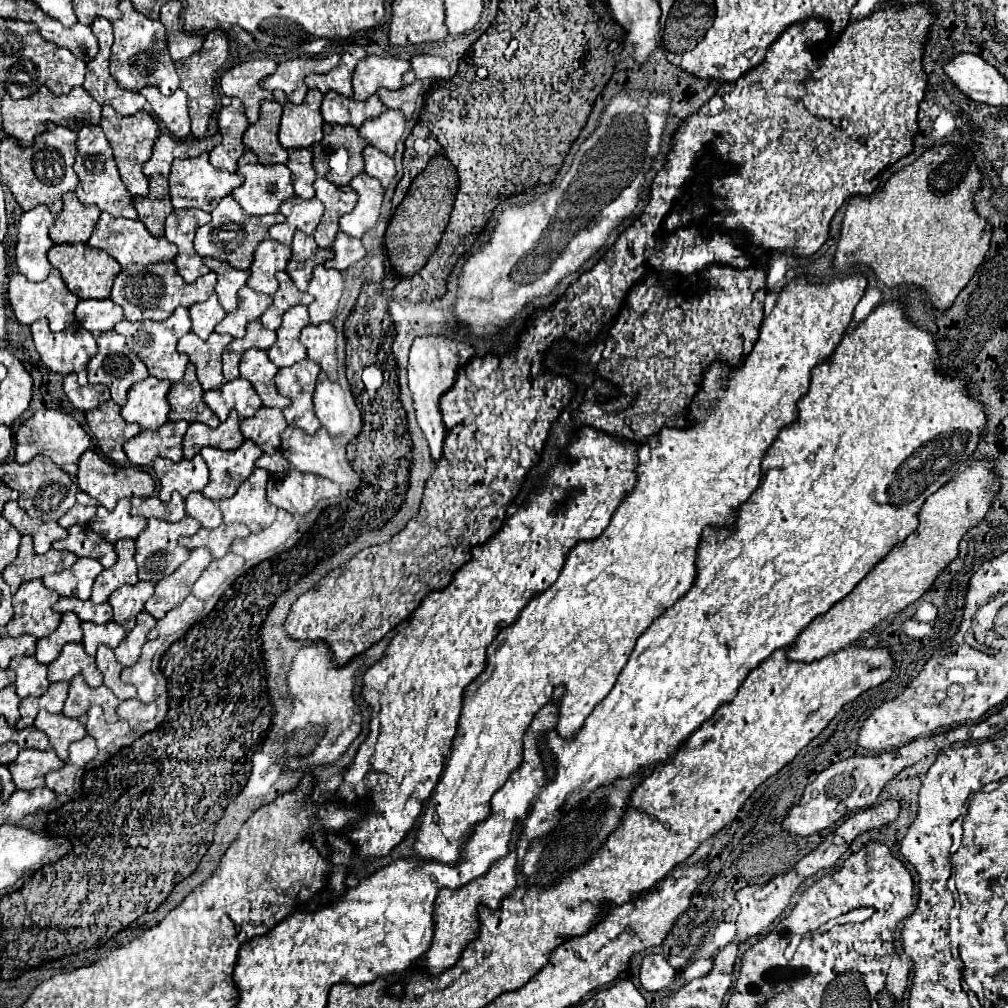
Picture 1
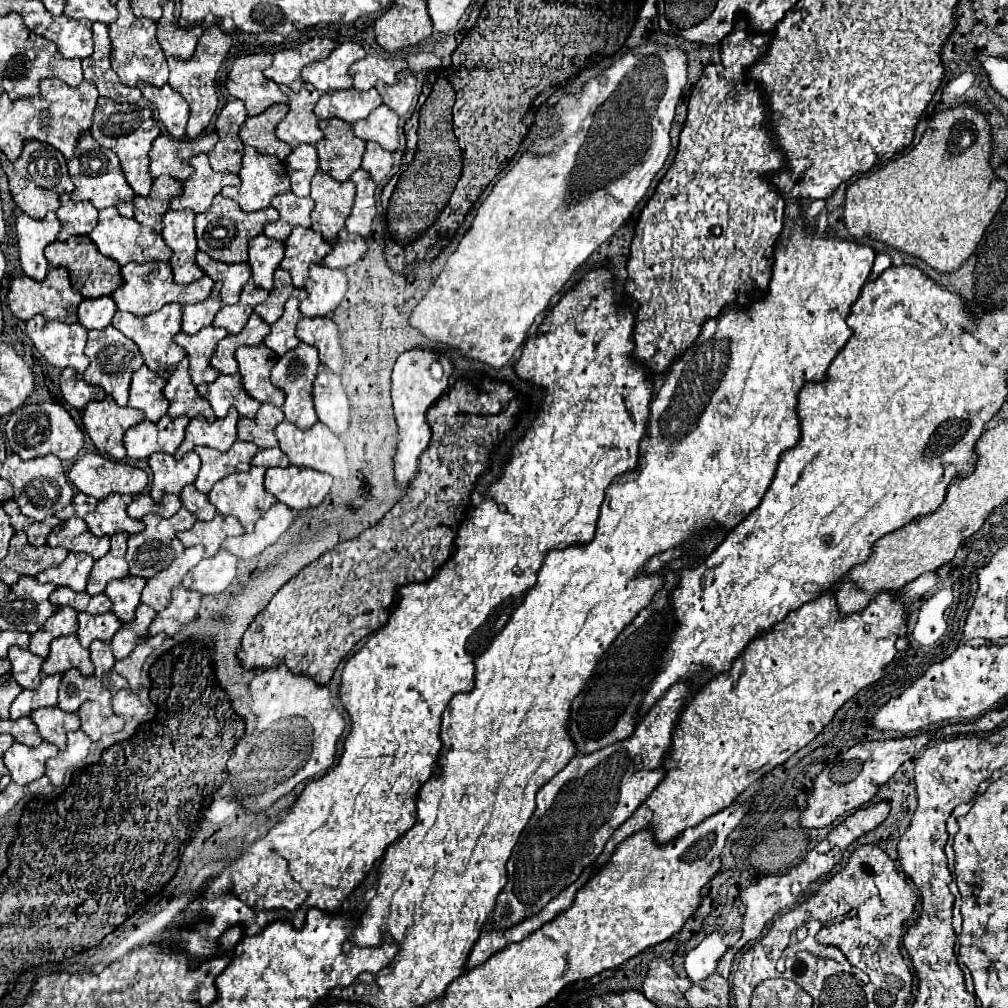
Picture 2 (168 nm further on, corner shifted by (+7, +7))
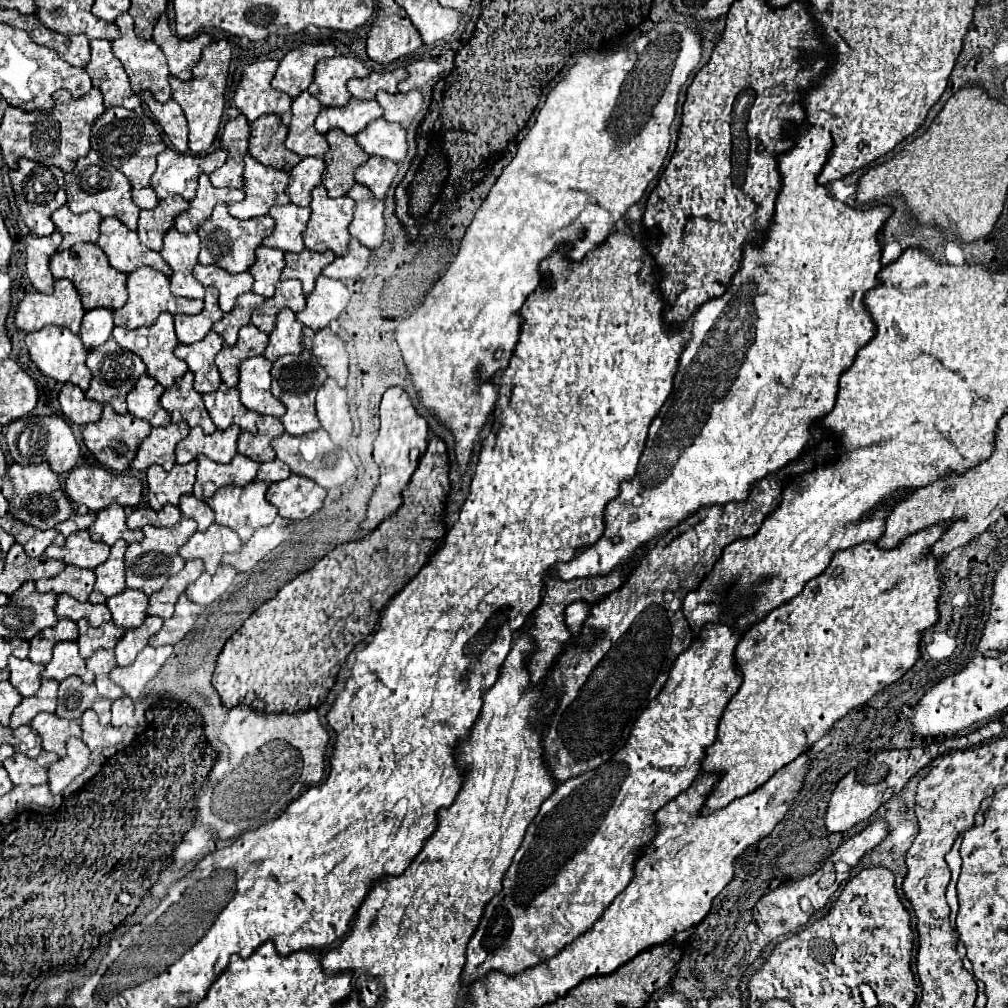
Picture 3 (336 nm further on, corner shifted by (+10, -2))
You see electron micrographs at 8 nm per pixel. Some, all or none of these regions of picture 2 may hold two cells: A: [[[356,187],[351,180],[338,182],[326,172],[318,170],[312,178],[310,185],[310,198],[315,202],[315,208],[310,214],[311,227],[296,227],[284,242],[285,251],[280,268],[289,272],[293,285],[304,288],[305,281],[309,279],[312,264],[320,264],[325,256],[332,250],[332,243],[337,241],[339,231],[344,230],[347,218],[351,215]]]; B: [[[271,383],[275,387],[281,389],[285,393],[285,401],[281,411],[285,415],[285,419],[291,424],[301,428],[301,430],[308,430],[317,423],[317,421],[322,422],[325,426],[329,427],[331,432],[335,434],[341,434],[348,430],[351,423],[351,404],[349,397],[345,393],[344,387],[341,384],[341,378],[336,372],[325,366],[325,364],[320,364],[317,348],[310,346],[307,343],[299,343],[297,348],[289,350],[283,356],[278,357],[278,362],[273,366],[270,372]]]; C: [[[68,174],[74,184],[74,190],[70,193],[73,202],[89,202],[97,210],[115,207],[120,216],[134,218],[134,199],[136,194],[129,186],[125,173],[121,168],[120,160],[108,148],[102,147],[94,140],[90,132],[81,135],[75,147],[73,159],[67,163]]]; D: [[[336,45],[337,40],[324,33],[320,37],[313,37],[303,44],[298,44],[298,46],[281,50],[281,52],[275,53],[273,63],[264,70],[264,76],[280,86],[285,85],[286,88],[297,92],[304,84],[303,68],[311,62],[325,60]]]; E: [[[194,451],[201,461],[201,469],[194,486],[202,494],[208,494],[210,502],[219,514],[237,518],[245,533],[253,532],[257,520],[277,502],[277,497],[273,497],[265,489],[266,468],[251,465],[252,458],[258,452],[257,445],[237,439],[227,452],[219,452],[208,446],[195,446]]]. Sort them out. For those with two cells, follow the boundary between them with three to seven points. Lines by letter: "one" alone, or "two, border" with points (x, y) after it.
A: two, border (309, 227), (318, 231), (331, 243)
B: two, border (320, 364), (313, 379), (311, 395), (318, 420)
C: one
D: one
E: two, border (252, 467), (246, 471), (234, 471), (225, 475), (213, 485), (208, 493)

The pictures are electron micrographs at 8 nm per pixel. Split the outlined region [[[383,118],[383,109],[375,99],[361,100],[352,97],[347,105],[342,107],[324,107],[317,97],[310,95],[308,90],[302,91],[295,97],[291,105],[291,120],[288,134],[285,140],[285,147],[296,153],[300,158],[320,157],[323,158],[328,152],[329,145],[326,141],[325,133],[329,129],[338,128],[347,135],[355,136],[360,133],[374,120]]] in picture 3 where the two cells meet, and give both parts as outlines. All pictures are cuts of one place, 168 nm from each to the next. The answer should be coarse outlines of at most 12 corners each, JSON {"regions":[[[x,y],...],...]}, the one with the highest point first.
{"regions":[[[308,90],[292,101],[285,147],[323,158],[326,136],[315,129],[322,107]],[[352,97],[342,107],[322,107],[315,129],[338,128],[355,136],[383,118],[375,99]]]}

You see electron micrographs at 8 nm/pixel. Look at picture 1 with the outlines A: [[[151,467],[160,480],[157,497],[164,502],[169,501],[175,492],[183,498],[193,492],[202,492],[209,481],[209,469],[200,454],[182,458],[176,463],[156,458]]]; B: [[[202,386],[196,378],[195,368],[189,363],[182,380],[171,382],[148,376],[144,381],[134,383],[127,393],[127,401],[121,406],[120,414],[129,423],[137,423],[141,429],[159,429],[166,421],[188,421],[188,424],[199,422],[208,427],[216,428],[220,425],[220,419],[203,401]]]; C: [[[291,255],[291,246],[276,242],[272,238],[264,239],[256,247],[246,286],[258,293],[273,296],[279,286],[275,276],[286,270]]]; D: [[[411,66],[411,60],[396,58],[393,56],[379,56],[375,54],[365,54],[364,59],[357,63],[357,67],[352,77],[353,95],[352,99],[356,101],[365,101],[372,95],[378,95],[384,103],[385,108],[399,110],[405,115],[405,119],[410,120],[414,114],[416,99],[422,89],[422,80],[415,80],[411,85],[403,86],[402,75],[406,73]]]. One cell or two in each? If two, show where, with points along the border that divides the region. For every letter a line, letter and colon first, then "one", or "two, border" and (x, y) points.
A: one
B: two, border (171, 382), (166, 396), (170, 407), (168, 413), (169, 420)
C: one
D: two, border (402, 86), (395, 89), (381, 86), (375, 93)

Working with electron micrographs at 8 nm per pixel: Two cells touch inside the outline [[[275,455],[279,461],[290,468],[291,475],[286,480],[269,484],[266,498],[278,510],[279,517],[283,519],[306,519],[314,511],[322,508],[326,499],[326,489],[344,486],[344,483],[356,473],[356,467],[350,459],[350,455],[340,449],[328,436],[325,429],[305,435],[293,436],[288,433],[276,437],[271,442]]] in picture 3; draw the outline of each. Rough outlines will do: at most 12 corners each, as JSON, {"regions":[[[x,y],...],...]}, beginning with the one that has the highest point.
{"regions":[[[325,429],[271,444],[291,474],[324,489],[356,473]],[[291,474],[269,484],[266,498],[283,519],[322,508],[326,489]]]}

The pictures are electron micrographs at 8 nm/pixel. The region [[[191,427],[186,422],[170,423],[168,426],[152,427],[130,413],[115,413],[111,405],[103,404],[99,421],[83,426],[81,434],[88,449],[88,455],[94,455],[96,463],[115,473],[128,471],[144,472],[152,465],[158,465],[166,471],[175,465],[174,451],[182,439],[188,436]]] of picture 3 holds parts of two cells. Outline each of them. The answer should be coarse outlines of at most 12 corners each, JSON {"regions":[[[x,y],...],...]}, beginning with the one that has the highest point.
{"regions":[[[103,404],[83,426],[88,455],[121,474],[153,427]],[[184,421],[154,427],[130,470],[175,465],[176,446],[188,436]]]}

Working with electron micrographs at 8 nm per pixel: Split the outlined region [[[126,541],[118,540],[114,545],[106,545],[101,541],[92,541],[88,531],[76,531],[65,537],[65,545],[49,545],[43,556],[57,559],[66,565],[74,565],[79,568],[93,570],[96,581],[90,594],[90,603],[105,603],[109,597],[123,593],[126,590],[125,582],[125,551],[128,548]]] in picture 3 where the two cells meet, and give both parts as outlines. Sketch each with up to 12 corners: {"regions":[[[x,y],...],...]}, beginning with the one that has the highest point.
{"regions":[[[88,531],[49,545],[43,556],[94,570],[111,546],[92,541]],[[126,541],[111,545],[94,569],[90,603],[123,593]]]}

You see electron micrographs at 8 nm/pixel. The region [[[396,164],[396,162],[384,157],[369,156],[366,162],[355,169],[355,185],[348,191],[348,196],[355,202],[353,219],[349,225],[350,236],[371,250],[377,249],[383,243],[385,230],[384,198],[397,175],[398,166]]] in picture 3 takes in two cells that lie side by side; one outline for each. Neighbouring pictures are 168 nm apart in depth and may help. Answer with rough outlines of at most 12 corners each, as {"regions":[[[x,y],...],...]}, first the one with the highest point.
{"regions":[[[369,156],[355,169],[355,182],[378,199],[396,177],[397,163]],[[358,182],[351,238],[377,249],[384,238],[384,200]]]}

